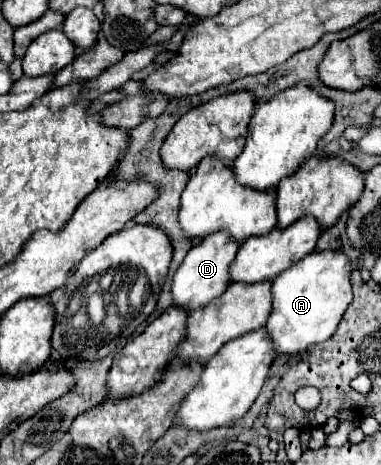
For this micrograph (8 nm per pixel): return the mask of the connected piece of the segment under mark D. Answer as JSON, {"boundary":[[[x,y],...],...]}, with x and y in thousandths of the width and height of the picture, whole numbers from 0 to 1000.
{"boundary":[[[567,497],[562,505],[546,505],[541,514],[530,514],[525,523],[514,523],[493,548],[483,553],[478,570],[467,574],[457,604],[451,604],[451,639],[457,652],[451,656],[472,656],[488,660],[499,669],[535,660],[546,647],[577,639],[604,604],[604,566],[614,561],[619,544],[630,535],[630,523],[614,518],[604,505],[593,505],[593,497]]]}

